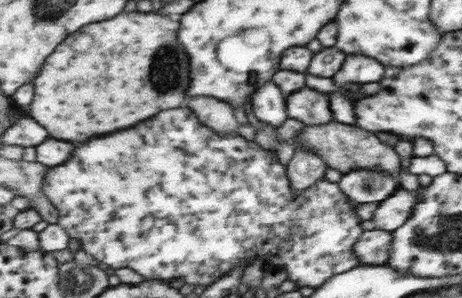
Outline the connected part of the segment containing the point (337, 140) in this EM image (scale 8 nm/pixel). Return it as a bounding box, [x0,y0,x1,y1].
[293,123,402,179]

